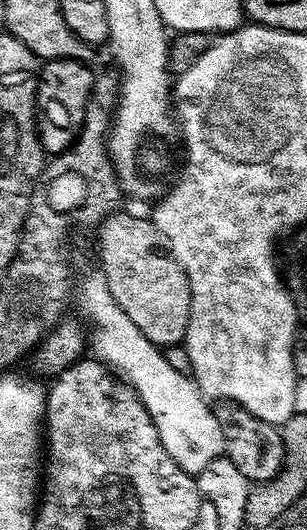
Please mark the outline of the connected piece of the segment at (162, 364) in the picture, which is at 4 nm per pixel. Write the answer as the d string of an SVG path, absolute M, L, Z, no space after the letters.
M103 275L88 276L84 281L79 281L78 291L75 293L76 300L80 303L81 312L92 322L93 332L90 332L90 352L101 364L114 370L117 377L123 378L131 384L132 389L140 396L140 401L144 403L144 408L150 414L154 426L158 430L158 438L162 446L166 446L166 454L174 458L174 462L183 472L193 474L200 473L212 459L219 457L224 450L224 439L220 424L216 420L216 413L210 407L209 401L205 399L199 388L196 387L191 375L179 372L170 361L167 360L165 353L157 348L155 344L126 318L126 314L114 302L110 290L106 286Z

